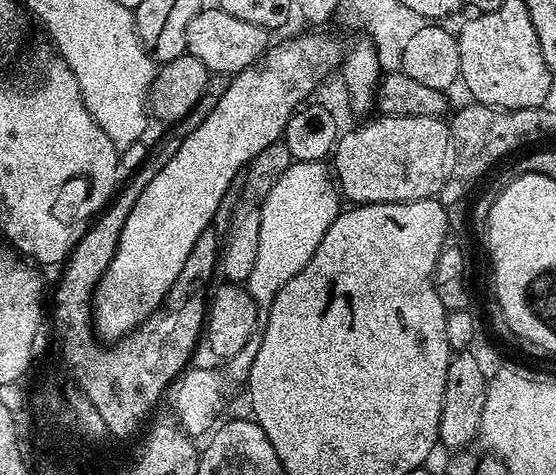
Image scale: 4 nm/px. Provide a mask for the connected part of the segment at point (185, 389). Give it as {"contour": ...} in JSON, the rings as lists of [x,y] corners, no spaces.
{"contour":[[[260,309],[258,321],[254,325],[254,330],[249,336],[249,342],[245,342],[242,350],[238,354],[229,358],[222,367],[196,367],[193,366],[183,372],[179,378],[176,388],[174,405],[178,415],[177,422],[184,433],[191,437],[207,436],[217,424],[217,417],[223,411],[224,405],[237,385],[243,386],[248,378],[250,367],[253,366],[254,358],[258,355],[258,350],[262,347],[263,336],[266,335],[267,320],[269,318],[268,309]]]}

